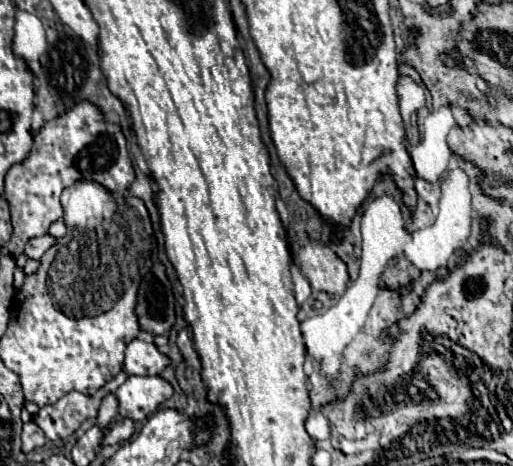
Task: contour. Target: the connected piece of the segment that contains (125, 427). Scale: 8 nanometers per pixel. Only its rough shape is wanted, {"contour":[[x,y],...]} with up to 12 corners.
{"contour":[[122,419],[114,423],[102,443],[114,445],[132,439],[134,421]]}

